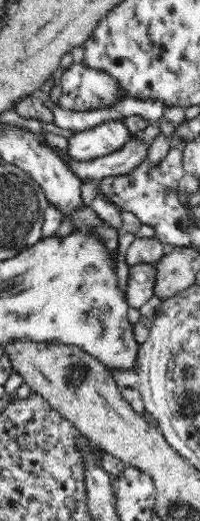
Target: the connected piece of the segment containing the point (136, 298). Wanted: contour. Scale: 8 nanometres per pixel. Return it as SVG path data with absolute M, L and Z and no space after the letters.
M155 264L129 267L125 299L130 308L139 309L155 294L157 268Z

